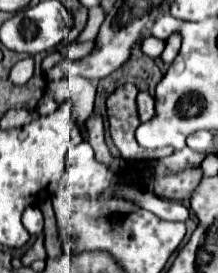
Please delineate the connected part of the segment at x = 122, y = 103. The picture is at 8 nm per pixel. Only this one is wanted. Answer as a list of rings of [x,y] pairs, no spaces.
[[[133,84],[118,87],[106,100],[107,120],[110,122],[110,136],[118,146],[122,158],[136,158],[136,160],[158,160],[168,156],[172,150],[142,150],[134,140],[134,130],[138,128],[138,111],[136,97],[139,90]]]

